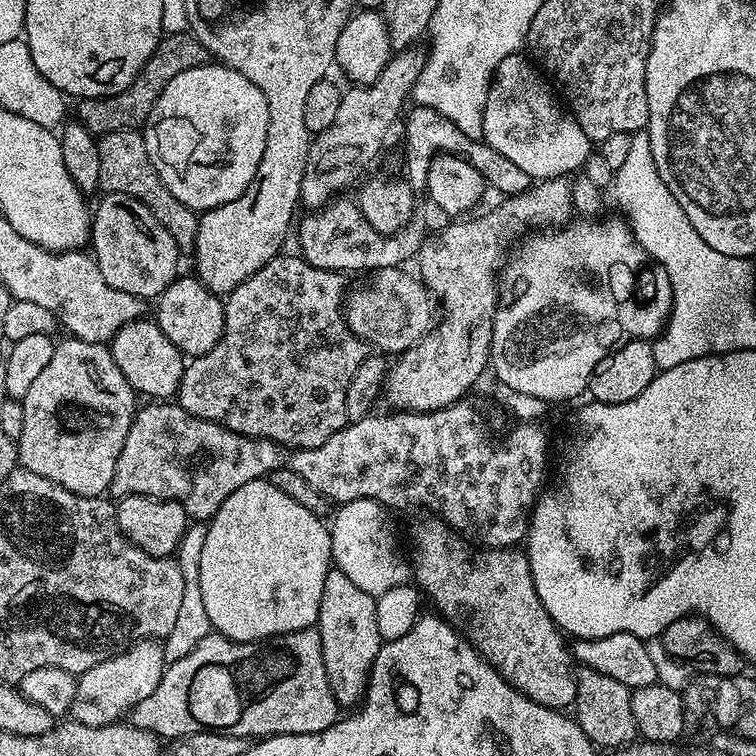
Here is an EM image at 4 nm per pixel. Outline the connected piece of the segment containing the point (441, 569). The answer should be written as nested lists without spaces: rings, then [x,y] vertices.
[[[439,518],[424,520],[417,526],[416,533],[412,536],[410,568],[419,591],[436,603],[435,611],[439,615],[459,625],[463,635],[476,647],[476,653],[490,666],[494,666],[494,670],[498,670],[498,674],[502,674],[502,678],[510,682],[514,690],[547,708],[571,709],[576,703],[576,668],[572,649],[565,633],[561,632],[542,606],[538,590],[534,590],[534,578],[530,574],[527,555],[519,547],[513,546],[479,550],[473,556],[468,556],[463,542],[465,543]]]

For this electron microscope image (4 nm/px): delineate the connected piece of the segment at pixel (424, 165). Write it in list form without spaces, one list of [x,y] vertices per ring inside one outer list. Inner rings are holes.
[[[421,104],[409,107],[406,112],[404,124],[404,164],[408,167],[406,179],[417,190],[426,189],[426,174],[430,170],[430,162],[441,152],[454,152],[464,157],[471,164],[476,165],[484,175],[484,183],[504,198],[511,198],[527,192],[534,181],[526,175],[510,158],[502,158],[498,150],[494,150],[483,139],[467,136],[465,132],[459,132],[451,120],[445,118],[441,112],[435,112],[433,108],[427,108]]]

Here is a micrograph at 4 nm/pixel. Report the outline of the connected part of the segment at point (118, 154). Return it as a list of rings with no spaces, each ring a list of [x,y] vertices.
[[[123,128],[113,132],[105,132],[98,140],[98,166],[100,167],[101,193],[113,192],[126,194],[130,198],[138,198],[142,206],[146,206],[170,230],[174,242],[181,250],[192,250],[196,247],[198,234],[198,216],[193,209],[188,208],[162,182],[158,170],[150,162],[150,154],[146,154],[146,142],[143,131],[134,128]]]

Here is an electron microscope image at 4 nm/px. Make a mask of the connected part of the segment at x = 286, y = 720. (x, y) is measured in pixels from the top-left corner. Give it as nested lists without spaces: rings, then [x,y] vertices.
[[[316,626],[294,630],[281,636],[273,636],[272,639],[265,640],[263,643],[257,642],[254,644],[239,644],[237,640],[226,638],[213,630],[209,632],[206,638],[202,638],[202,642],[198,642],[198,646],[194,646],[194,650],[190,650],[190,654],[186,654],[186,658],[173,660],[165,667],[162,682],[158,682],[154,694],[150,694],[150,698],[142,698],[142,702],[138,702],[132,708],[130,723],[135,728],[152,732],[158,738],[163,738],[168,742],[179,740],[181,736],[189,736],[199,732],[217,732],[218,734],[230,734],[231,736],[243,736],[245,738],[263,738],[266,736],[281,736],[282,734],[314,734],[315,732],[321,732],[336,723],[341,712],[342,708],[337,704],[327,681],[326,669],[322,660],[322,638],[319,637],[319,630]]]

